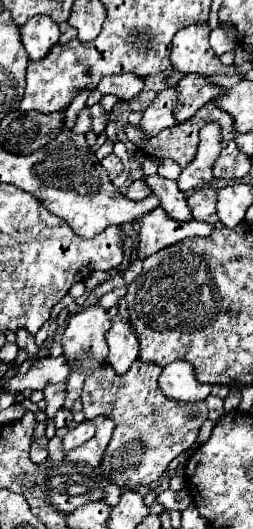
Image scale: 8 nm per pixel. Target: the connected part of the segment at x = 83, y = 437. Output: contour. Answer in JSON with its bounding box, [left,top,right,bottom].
[64,420,96,452]

